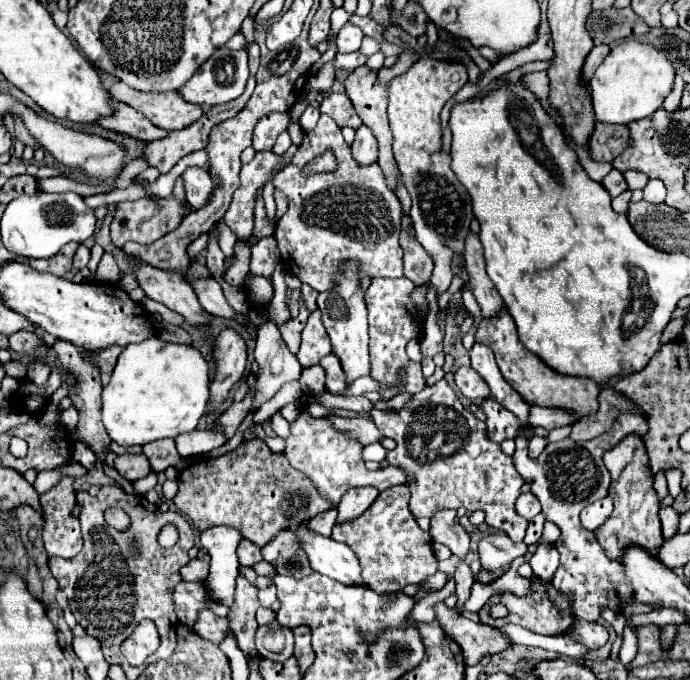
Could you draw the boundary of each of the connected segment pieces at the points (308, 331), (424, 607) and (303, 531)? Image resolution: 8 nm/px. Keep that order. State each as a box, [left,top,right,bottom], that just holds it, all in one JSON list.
[[296,309,332,367],[410,578,456,623],[290,521,362,585]]

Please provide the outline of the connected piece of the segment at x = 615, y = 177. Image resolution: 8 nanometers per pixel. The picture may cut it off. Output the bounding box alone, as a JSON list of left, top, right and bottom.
[602,169,628,197]

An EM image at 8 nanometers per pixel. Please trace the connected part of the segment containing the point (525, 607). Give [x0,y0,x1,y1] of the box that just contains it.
[478,577,574,635]

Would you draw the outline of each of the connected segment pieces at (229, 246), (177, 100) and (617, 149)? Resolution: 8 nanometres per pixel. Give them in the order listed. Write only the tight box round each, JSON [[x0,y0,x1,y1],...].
[[218,221,238,257],[110,81,202,131],[590,121,630,163]]

